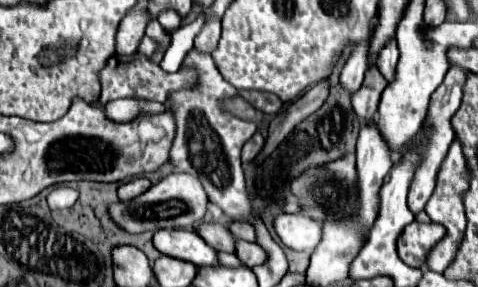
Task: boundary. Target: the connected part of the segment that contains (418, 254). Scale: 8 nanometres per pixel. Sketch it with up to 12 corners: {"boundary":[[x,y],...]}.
{"boundary":[[408,224],[398,256],[426,268],[430,250],[446,236],[440,224]]}

